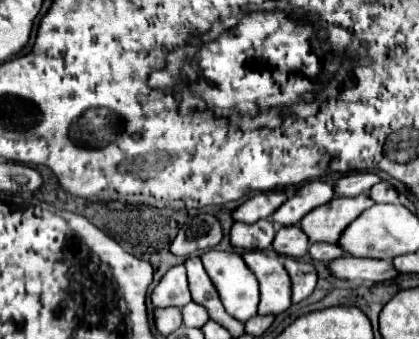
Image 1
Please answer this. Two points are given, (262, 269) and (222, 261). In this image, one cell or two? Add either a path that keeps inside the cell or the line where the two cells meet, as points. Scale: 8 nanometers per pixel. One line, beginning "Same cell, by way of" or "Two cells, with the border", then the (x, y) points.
Two cells, with the border (242, 255), (246, 266), (256, 277), (259, 286), (257, 313)

